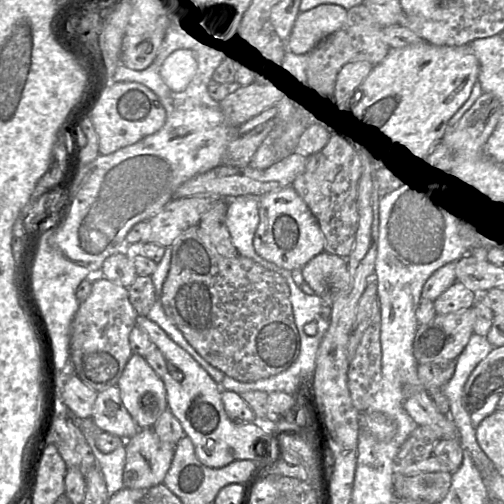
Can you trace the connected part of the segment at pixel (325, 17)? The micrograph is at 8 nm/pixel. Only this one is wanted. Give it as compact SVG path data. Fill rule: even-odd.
M321 4L300 12L290 36L290 47L300 54L310 52L326 37L341 29L347 20L347 10L335 4Z

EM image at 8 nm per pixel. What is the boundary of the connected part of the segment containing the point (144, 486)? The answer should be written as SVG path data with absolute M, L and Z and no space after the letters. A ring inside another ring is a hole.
M147 428L138 429L134 437L126 440L125 449L124 488L148 490L159 484L163 484L174 456L174 445L162 441L153 428Z

